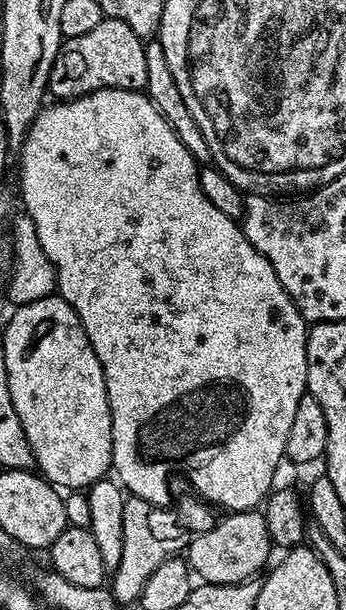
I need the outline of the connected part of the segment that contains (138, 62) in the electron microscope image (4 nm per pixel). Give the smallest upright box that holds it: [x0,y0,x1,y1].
[50,17,147,99]

